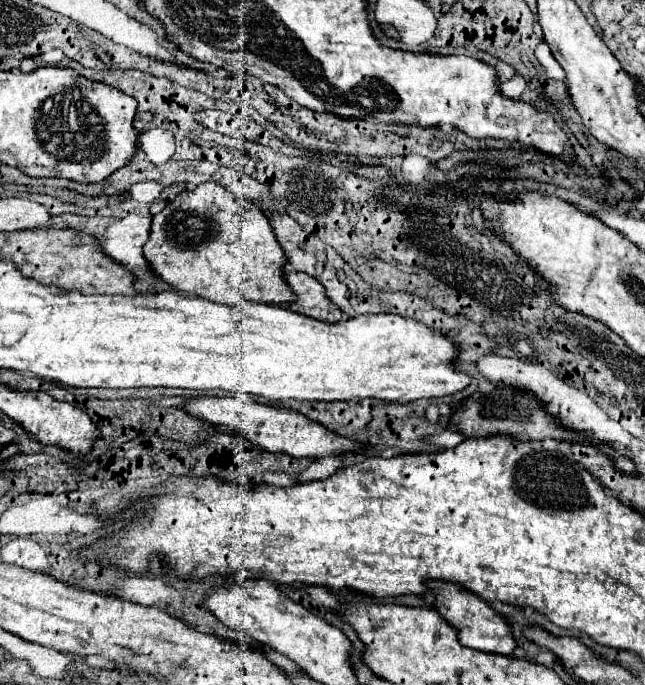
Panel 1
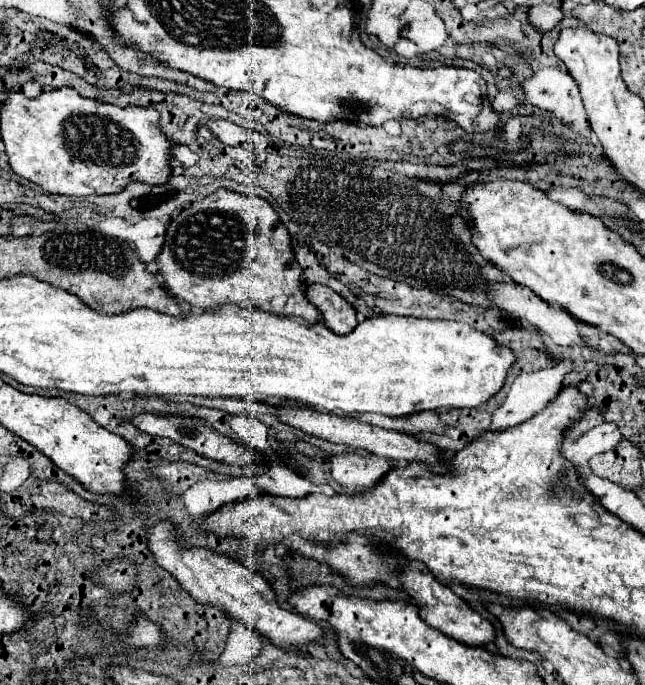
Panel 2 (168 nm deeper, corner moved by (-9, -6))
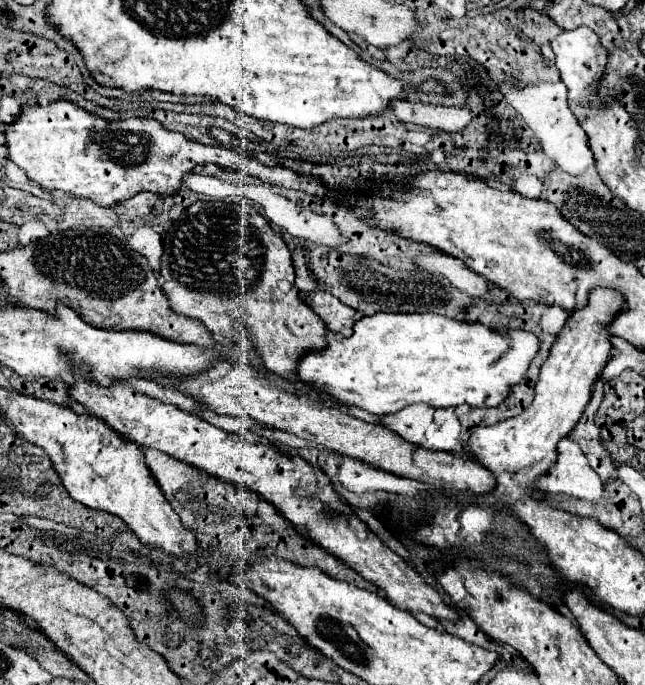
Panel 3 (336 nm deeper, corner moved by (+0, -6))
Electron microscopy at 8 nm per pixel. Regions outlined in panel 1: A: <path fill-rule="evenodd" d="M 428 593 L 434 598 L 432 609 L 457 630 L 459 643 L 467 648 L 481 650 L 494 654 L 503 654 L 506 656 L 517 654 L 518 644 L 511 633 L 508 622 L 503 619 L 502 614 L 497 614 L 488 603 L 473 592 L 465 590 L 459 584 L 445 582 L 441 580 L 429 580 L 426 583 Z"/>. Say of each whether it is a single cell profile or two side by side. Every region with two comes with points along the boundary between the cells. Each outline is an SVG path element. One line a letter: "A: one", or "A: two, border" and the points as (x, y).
A: one

